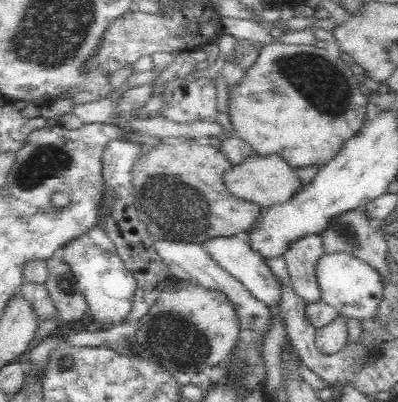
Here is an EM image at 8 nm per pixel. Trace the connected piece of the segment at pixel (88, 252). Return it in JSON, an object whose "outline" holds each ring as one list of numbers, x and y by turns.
{"outline":[[85,237,74,238,61,248,62,262,66,262,74,274,78,289,88,302,88,313,94,321,104,327,122,324,123,319,133,308,133,297,137,291,137,279,125,267,116,253,104,250,100,246,85,241]]}

